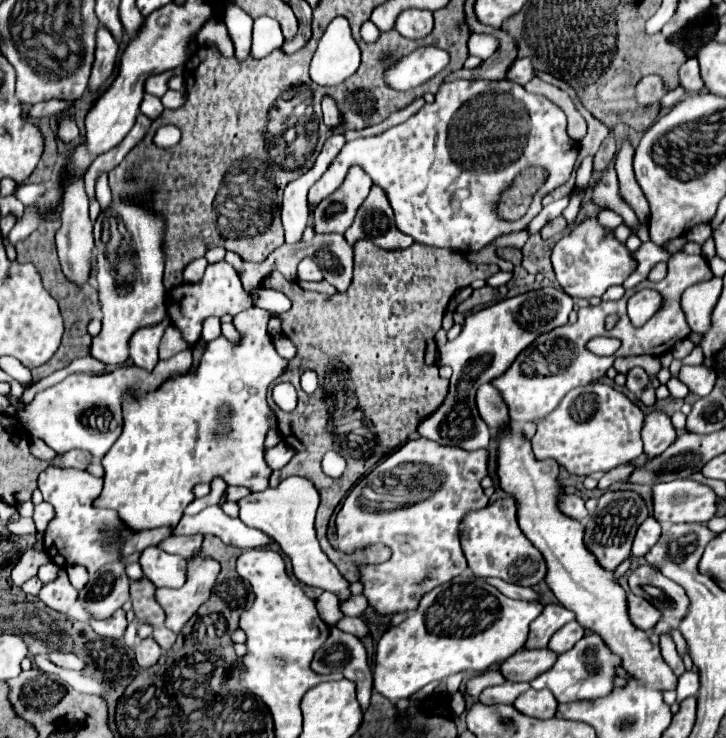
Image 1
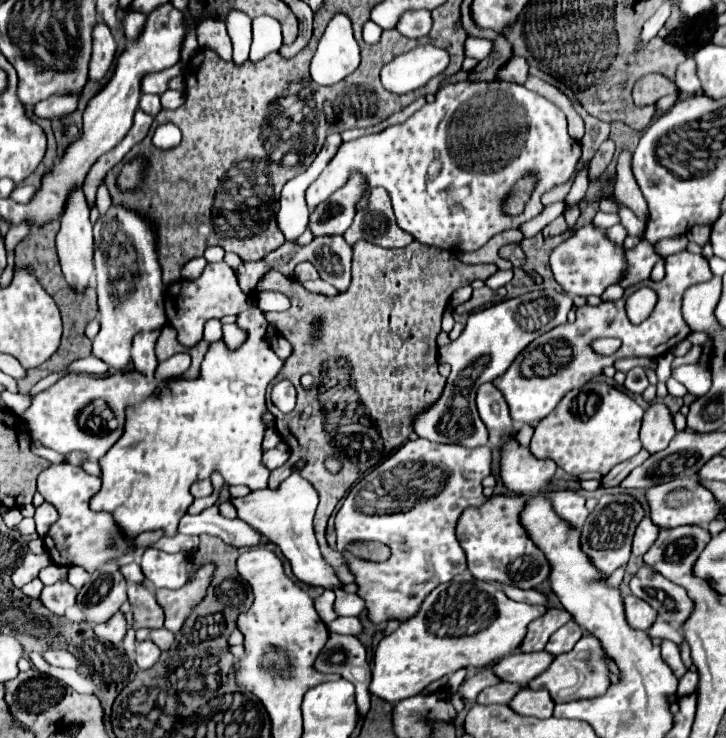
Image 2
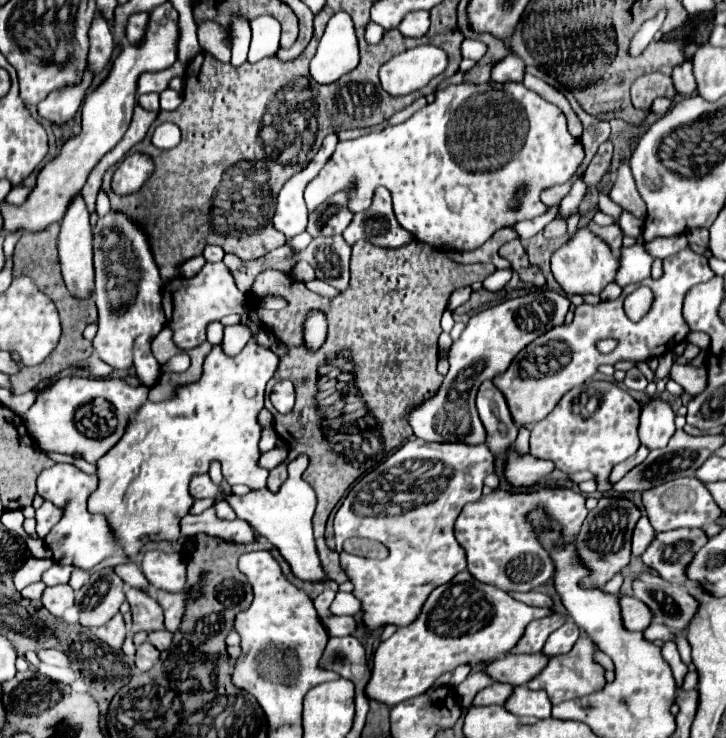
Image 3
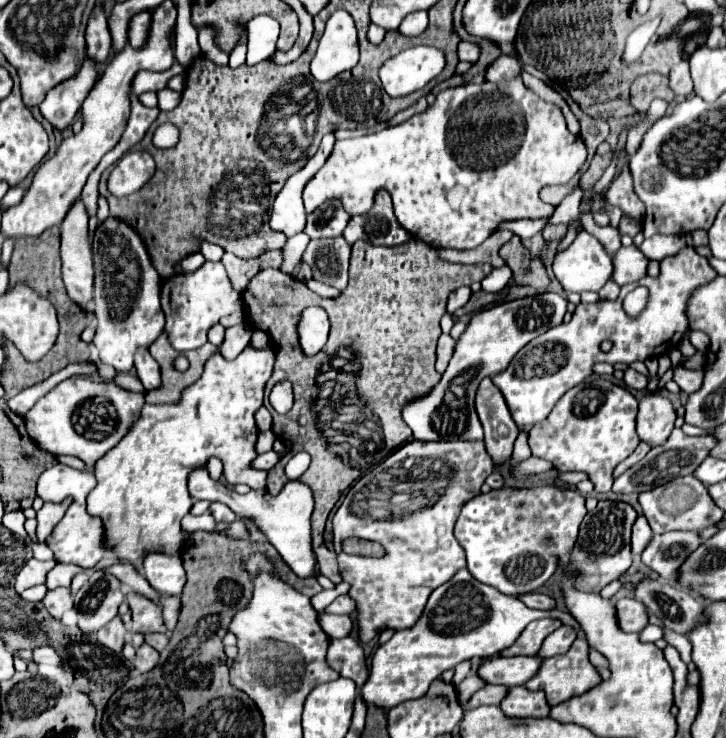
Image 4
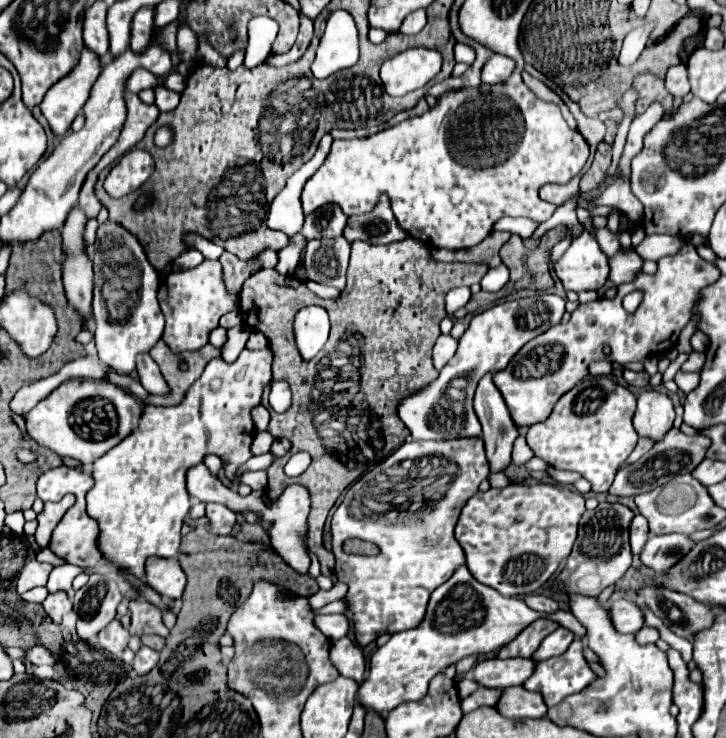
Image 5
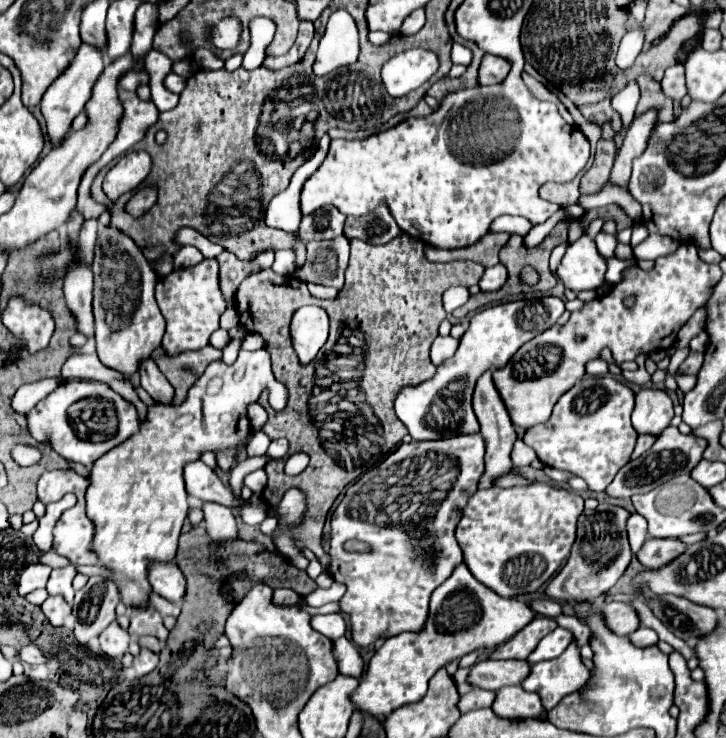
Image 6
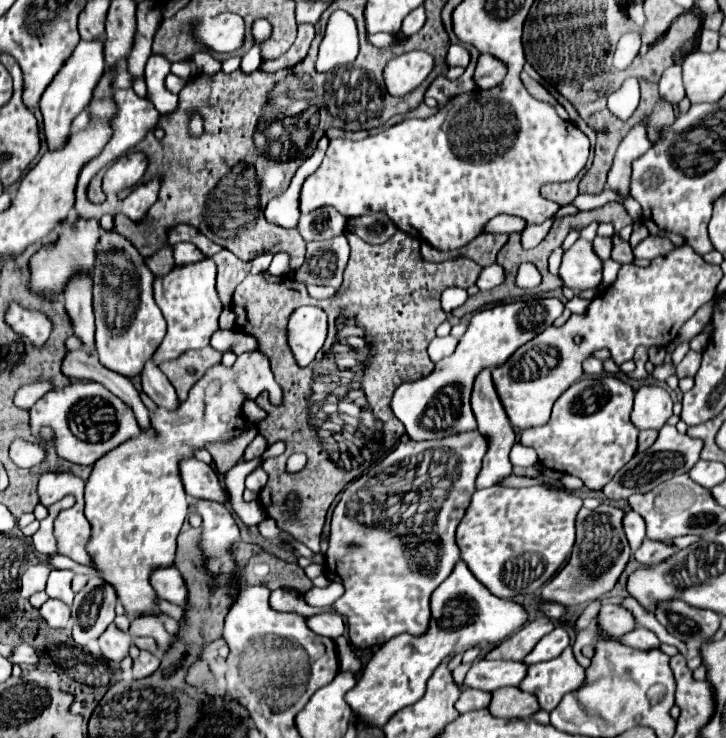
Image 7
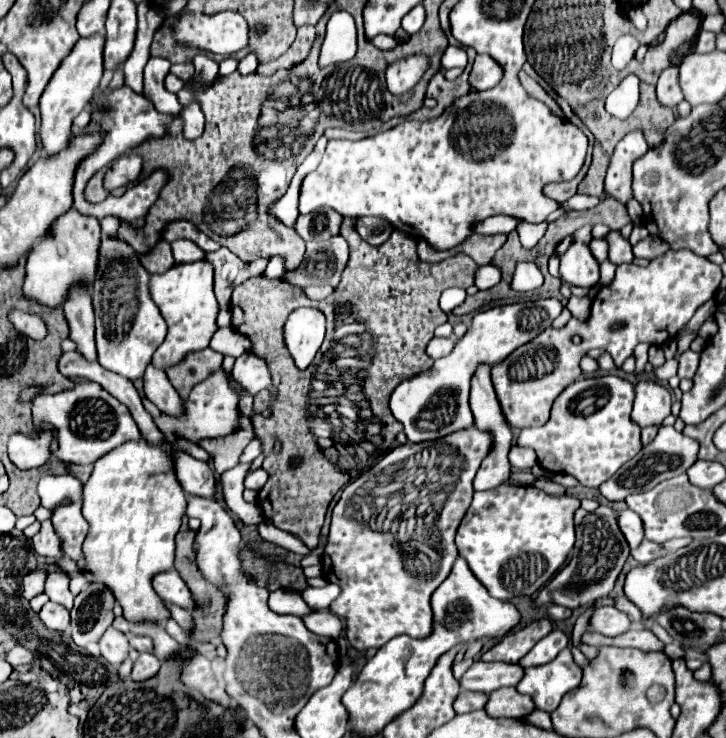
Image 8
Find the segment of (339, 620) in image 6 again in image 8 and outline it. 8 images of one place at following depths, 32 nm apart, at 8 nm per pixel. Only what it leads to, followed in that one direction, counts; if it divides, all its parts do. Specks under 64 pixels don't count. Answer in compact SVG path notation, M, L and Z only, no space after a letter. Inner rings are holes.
M322 610L322 612L310 612L306 616L302 616L302 622L304 626L314 632L314 634L320 634L320 636L328 636L328 638L338 638L340 632L342 632L342 622L336 614L328 612L328 610Z

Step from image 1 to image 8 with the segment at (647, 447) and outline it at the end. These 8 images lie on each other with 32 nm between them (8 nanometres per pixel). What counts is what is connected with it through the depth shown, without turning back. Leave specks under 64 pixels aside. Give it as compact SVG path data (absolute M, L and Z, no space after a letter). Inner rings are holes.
M640 378L634 390L636 390L636 400L632 410L632 420L636 420L636 424L640 424L642 428L652 424L660 426L662 420L670 414L672 406L670 392L656 380L648 378Z

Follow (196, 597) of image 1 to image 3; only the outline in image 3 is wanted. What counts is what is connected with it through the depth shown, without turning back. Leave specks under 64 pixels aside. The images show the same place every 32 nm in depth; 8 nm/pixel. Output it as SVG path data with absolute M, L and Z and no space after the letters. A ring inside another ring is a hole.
M158 592L158 602L164 610L164 624L166 630L174 632L180 626L180 618L184 614L184 604L186 598L194 598L196 592L178 592L178 594L170 594L170 592Z

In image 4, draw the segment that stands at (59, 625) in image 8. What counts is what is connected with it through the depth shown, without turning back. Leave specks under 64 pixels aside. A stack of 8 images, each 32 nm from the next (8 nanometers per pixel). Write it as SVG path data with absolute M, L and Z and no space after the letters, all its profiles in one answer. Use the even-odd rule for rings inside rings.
M64 588L48 590L42 604L44 604L44 608L50 612L50 616L54 620L60 620L62 614L72 608L72 594L70 594L70 590L64 590Z

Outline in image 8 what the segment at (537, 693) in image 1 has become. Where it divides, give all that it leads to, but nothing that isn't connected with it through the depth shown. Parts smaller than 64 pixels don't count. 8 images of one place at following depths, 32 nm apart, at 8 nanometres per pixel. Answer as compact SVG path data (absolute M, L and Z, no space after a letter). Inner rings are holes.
M498 688L488 694L484 710L494 718L524 718L534 710L534 704L528 696L518 694L516 688Z

